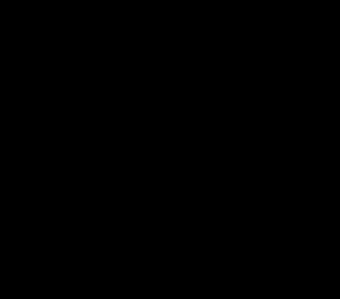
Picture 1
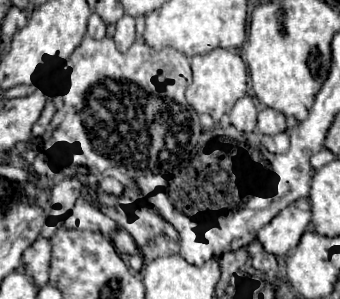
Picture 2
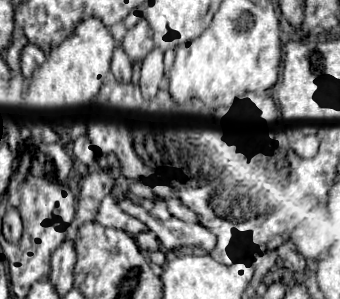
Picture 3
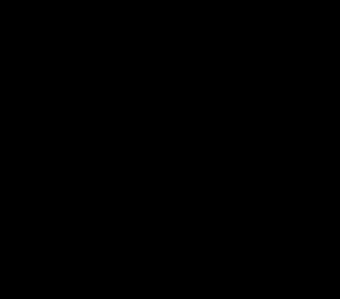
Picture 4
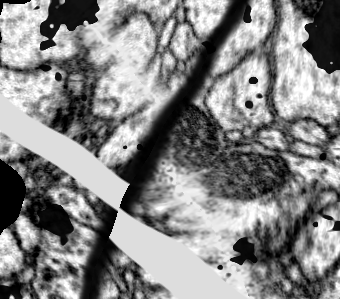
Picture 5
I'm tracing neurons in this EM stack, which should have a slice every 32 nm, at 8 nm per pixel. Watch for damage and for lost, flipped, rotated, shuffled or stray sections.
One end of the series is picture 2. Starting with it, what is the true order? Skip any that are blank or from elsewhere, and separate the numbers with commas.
2, 3, 5

